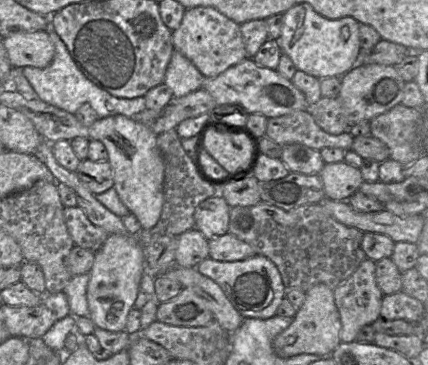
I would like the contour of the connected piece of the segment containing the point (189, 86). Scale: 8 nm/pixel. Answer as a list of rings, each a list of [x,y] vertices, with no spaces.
[[[173,50],[163,82],[171,90],[173,98],[200,89],[204,79],[205,77],[190,60]]]

